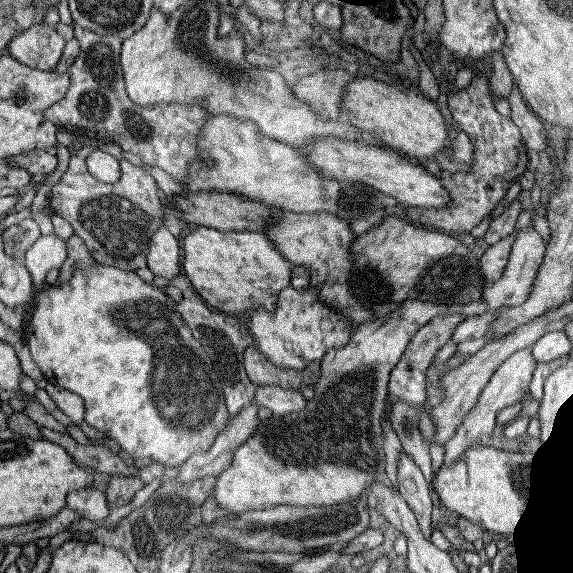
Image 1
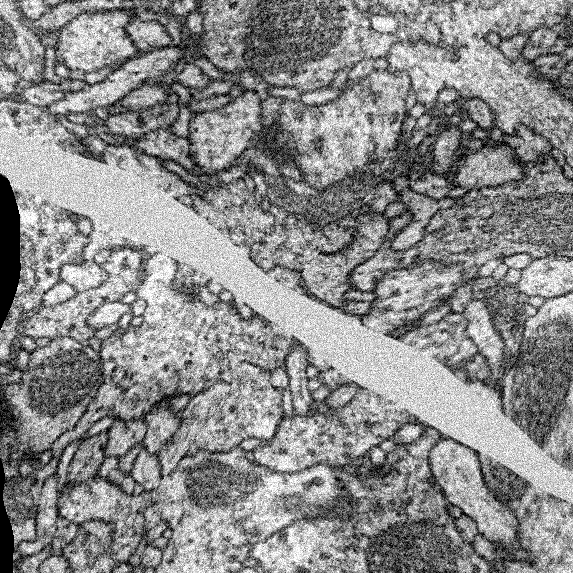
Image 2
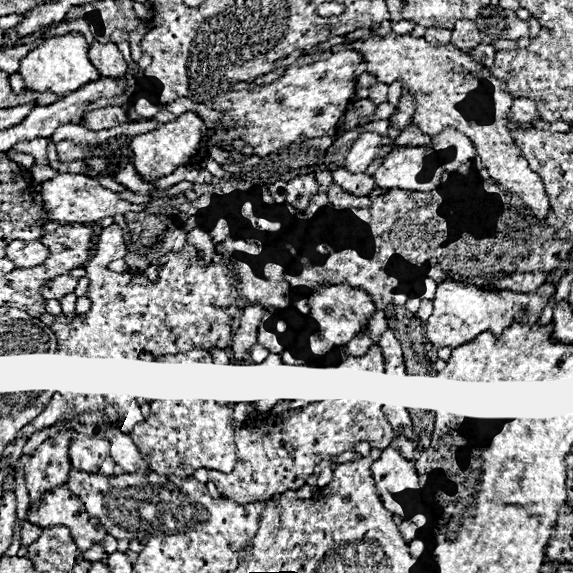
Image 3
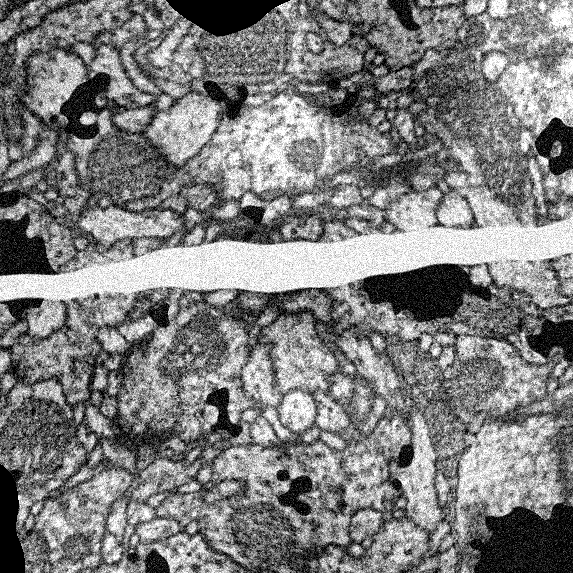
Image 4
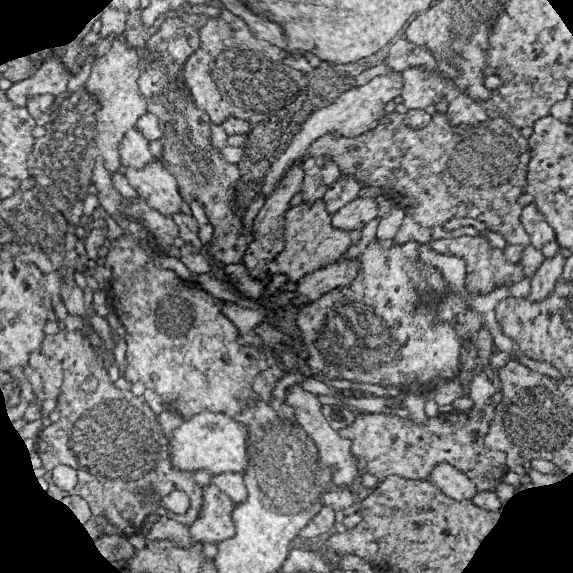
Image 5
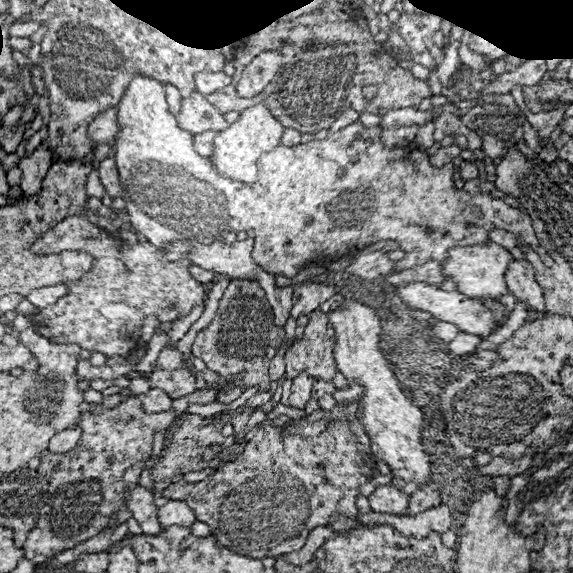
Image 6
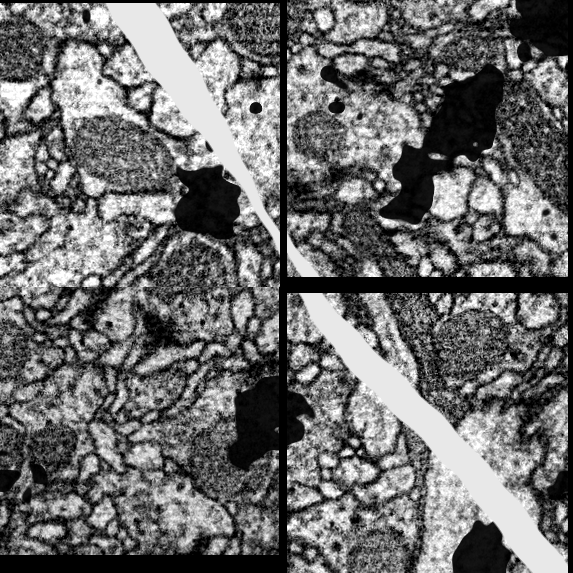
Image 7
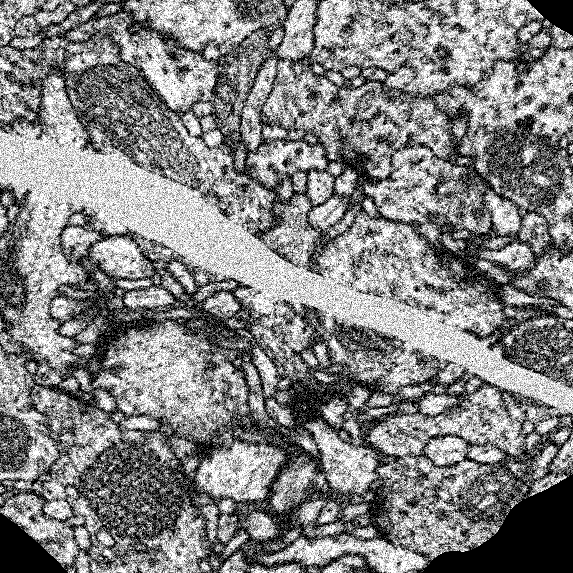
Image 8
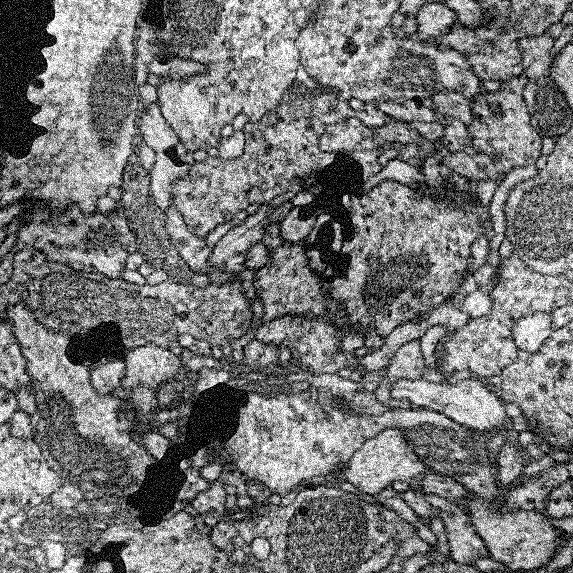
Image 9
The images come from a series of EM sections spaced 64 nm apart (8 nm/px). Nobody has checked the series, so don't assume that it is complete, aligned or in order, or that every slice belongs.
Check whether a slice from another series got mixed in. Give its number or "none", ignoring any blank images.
1

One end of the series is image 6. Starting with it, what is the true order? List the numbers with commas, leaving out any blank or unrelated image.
6, 7, 5, 4, 9, 8, 3, 2

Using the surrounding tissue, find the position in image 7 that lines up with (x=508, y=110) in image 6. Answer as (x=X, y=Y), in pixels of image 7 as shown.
(x=477, y=37)

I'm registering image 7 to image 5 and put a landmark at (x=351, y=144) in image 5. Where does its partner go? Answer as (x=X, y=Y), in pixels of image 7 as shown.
(x=343, y=394)

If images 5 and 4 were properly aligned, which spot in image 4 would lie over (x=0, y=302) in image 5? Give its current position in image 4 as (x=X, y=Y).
(x=418, y=13)

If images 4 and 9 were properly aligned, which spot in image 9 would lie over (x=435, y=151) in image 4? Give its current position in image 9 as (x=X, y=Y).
(x=124, y=424)

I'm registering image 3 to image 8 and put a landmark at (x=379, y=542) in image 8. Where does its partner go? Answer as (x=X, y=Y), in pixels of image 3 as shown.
(x=3, y=150)

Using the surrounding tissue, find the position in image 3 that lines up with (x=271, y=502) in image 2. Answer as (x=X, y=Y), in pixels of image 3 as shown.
(x=238, y=532)

